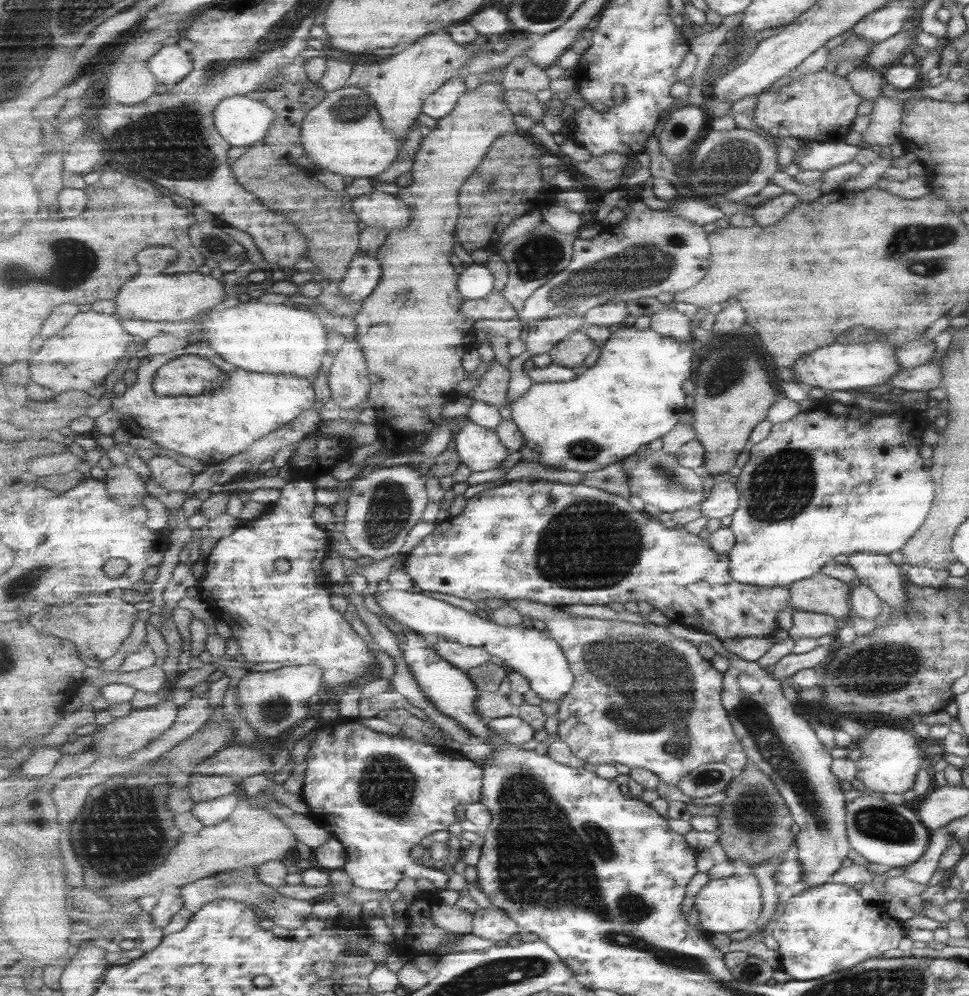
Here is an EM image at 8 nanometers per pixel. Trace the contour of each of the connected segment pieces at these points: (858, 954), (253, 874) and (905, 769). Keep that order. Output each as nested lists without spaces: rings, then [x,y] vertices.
[[[831,881],[792,896],[769,928],[778,946],[782,970],[792,980],[815,980],[881,958],[903,938],[897,919],[863,900],[858,887]]]
[[[260,865],[234,868],[227,872],[220,872],[219,874],[187,883],[184,887],[181,887],[181,898],[183,899],[184,908],[189,910],[189,912],[195,913],[214,900],[223,898],[225,900],[237,900],[246,904],[249,908],[256,908],[261,917],[272,919],[275,925],[283,929],[295,930],[303,927],[307,918],[313,918],[314,903],[312,901],[292,899],[278,893],[271,885],[265,884],[259,878],[259,867]]]
[[[874,723],[866,724],[867,735],[861,737],[858,741],[854,740],[852,747],[856,747],[862,752],[860,758],[856,761],[858,766],[857,779],[868,791],[876,791],[881,794],[902,794],[905,790],[911,790],[913,778],[921,766],[921,760],[925,754],[921,752],[921,746],[915,736],[909,732],[903,732],[899,728],[891,728],[887,724],[876,726]]]

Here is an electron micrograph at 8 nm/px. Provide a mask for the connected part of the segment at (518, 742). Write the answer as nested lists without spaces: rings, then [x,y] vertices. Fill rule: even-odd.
[[[516,714],[491,719],[488,721],[488,725],[494,734],[507,744],[520,747],[534,740],[536,730]]]

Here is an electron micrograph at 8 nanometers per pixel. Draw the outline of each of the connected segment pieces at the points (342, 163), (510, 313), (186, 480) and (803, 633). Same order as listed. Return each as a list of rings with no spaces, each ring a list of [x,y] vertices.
[[[356,86],[328,92],[326,97],[315,106],[308,114],[302,125],[302,145],[306,156],[316,164],[315,170],[329,170],[339,176],[351,176],[351,178],[373,178],[381,172],[385,172],[400,156],[400,140],[396,134],[391,134],[383,125],[383,117],[379,115],[379,109],[374,106],[368,92]]]
[[[497,290],[481,300],[466,300],[460,309],[464,315],[475,320],[513,320],[518,317],[517,309],[504,297],[502,291]]]
[[[155,455],[147,465],[152,480],[168,492],[185,494],[194,484],[196,475],[189,468],[177,464],[171,457]]]
[[[792,610],[792,627],[789,636],[793,639],[805,637],[821,638],[835,634],[841,622],[828,614]]]

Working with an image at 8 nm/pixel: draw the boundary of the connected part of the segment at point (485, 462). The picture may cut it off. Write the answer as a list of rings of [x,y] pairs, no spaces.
[[[470,421],[457,432],[455,444],[462,464],[472,472],[499,469],[510,455],[496,430]]]

